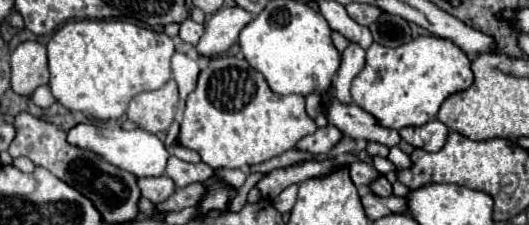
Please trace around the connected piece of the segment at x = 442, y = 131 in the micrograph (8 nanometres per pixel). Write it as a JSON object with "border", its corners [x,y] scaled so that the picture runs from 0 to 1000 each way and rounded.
{"border":[[[813,533],[802,560],[771,560],[756,578],[760,622],[767,622],[771,640],[779,640],[783,658],[798,658],[805,676],[828,676],[839,640],[843,640],[843,604],[847,604],[847,569],[832,542],[832,533]]]}

